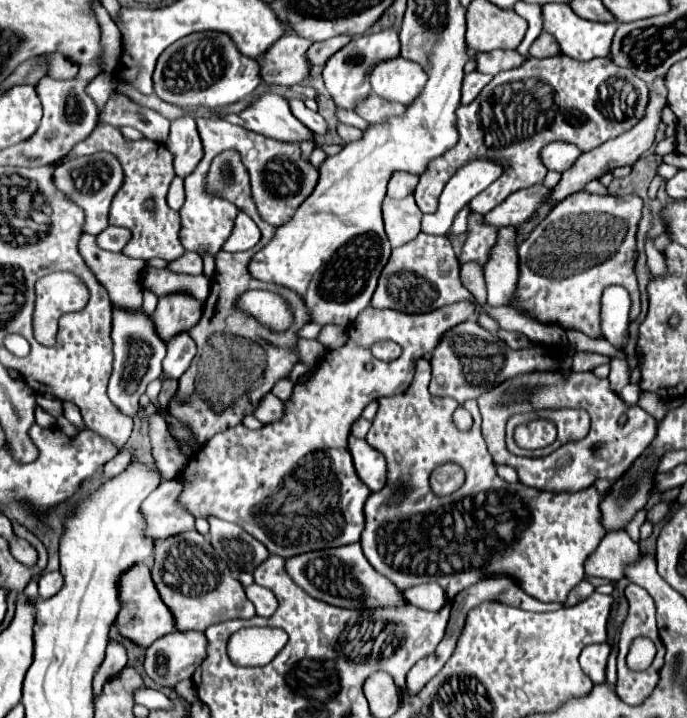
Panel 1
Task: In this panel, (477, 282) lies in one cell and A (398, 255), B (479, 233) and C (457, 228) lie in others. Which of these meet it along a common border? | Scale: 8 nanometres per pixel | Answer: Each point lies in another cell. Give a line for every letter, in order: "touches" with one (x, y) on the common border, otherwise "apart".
A: touches (463, 284)
B: touches (473, 261)
C: apart

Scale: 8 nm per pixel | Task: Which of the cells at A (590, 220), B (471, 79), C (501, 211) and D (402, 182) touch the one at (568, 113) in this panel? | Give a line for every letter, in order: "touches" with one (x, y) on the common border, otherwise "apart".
A: apart
B: touches (480, 92)
C: touches (511, 194)
D: touches (416, 184)

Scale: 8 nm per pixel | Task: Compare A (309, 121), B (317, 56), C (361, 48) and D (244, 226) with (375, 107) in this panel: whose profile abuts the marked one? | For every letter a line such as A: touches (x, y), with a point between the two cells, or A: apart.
A: apart
B: apart
C: touches (361, 100)
D: apart

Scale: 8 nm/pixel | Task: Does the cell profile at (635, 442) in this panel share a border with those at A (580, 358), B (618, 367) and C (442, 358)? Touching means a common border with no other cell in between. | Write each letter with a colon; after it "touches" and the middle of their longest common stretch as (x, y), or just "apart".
A: touches (581, 372)
B: touches (612, 387)
C: touches (515, 376)

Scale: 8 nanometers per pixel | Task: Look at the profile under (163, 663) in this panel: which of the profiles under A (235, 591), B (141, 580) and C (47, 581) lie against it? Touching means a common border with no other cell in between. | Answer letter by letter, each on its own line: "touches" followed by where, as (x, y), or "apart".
A: touches (190, 629)
B: touches (160, 637)
C: apart

